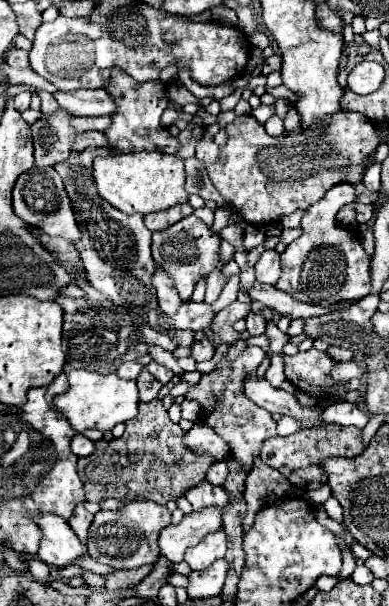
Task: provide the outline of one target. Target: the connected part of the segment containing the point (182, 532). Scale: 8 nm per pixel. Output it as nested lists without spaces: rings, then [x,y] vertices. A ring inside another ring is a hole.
[[[210,507],[204,511],[194,511],[184,515],[178,525],[168,525],[162,529],[158,537],[158,547],[162,557],[172,563],[180,563],[184,559],[184,551],[196,545],[204,535],[222,527],[222,507]]]

